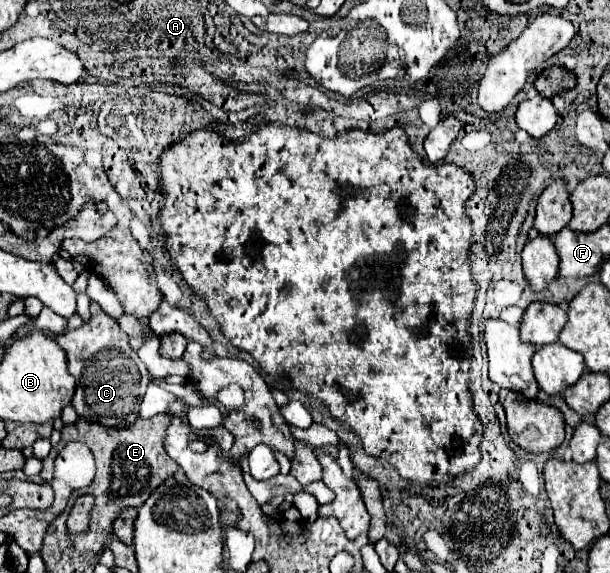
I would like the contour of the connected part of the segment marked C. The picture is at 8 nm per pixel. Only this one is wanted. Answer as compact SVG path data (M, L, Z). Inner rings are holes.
M96 302L90 304L90 311L88 324L56 336L56 342L68 356L68 370L76 378L76 394L72 398L72 406L90 422L100 422L102 426L110 428L130 426L138 418L140 402L146 386L152 384L152 376L140 358L136 358L136 352L130 348L130 338L120 330L118 322Z

